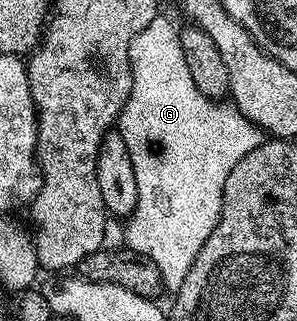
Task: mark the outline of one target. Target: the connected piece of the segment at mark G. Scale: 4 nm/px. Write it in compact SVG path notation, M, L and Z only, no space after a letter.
M166 16L153 19L149 28L141 28L141 32L133 36L129 60L133 88L125 108L119 113L117 129L125 140L125 148L129 148L129 160L133 160L137 208L125 222L125 246L142 258L148 258L157 268L164 287L174 292L181 288L189 268L193 268L193 260L197 260L197 252L201 252L217 224L229 172L233 172L241 156L249 156L253 148L263 143L265 135L230 101L206 98L194 86L179 43L179 30Z

